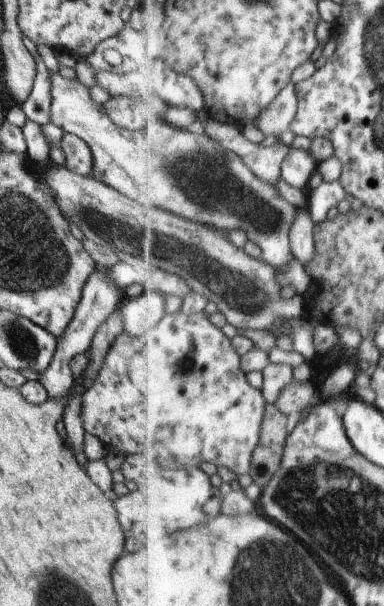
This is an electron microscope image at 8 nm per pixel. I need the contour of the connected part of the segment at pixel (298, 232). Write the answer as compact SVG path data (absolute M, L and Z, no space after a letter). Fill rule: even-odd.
M300 208L296 214L296 224L292 226L292 250L304 267L316 259L316 222L310 208Z

